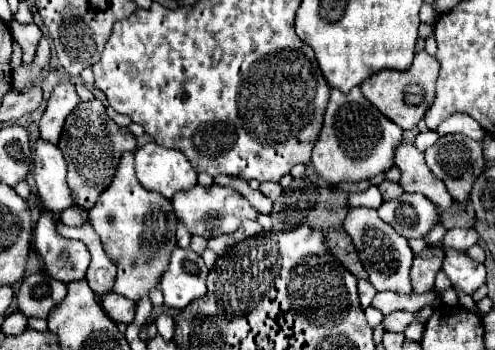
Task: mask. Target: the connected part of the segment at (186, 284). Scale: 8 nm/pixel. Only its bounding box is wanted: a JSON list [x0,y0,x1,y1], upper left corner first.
[161,248,207,310]

